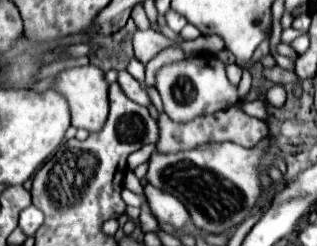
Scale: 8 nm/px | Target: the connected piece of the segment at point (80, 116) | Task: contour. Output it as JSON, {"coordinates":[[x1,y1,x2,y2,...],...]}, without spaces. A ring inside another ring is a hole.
{"coordinates":[[84,66,84,68,66,68,56,74,52,86,58,94,62,94,70,106,72,114,72,126,84,128,88,132,98,132,106,118,108,118,108,84,104,80,104,72,96,66]]}

